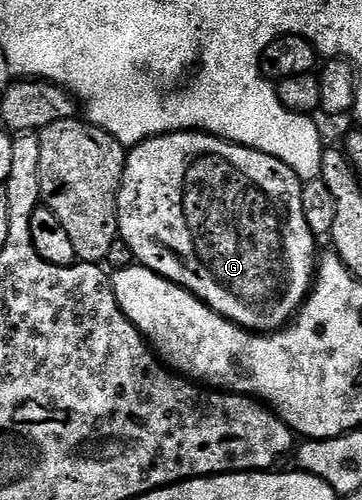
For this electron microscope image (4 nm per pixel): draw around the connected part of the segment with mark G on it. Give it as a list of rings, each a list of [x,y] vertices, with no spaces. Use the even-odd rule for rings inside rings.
[[[191,131],[191,132],[166,132],[164,136],[153,136],[150,140],[144,140],[142,144],[136,144],[133,148],[128,149],[125,157],[125,173],[121,179],[121,189],[117,195],[117,231],[119,238],[127,244],[133,251],[134,261],[142,268],[149,268],[155,274],[159,274],[165,280],[169,280],[172,284],[185,288],[191,294],[195,294],[204,304],[211,310],[218,312],[223,318],[227,318],[231,322],[235,322],[240,328],[247,328],[250,332],[267,333],[278,328],[286,327],[294,319],[296,313],[301,311],[301,306],[308,296],[310,288],[313,286],[313,278],[315,275],[315,257],[318,255],[317,244],[318,237],[313,235],[311,226],[307,226],[307,218],[303,218],[303,202],[301,201],[301,186],[303,181],[295,174],[295,170],[291,170],[291,166],[287,166],[279,158],[275,158],[271,154],[263,154],[254,148],[245,148],[241,144],[231,144],[228,140],[222,140],[219,136],[211,136],[207,132]]]

